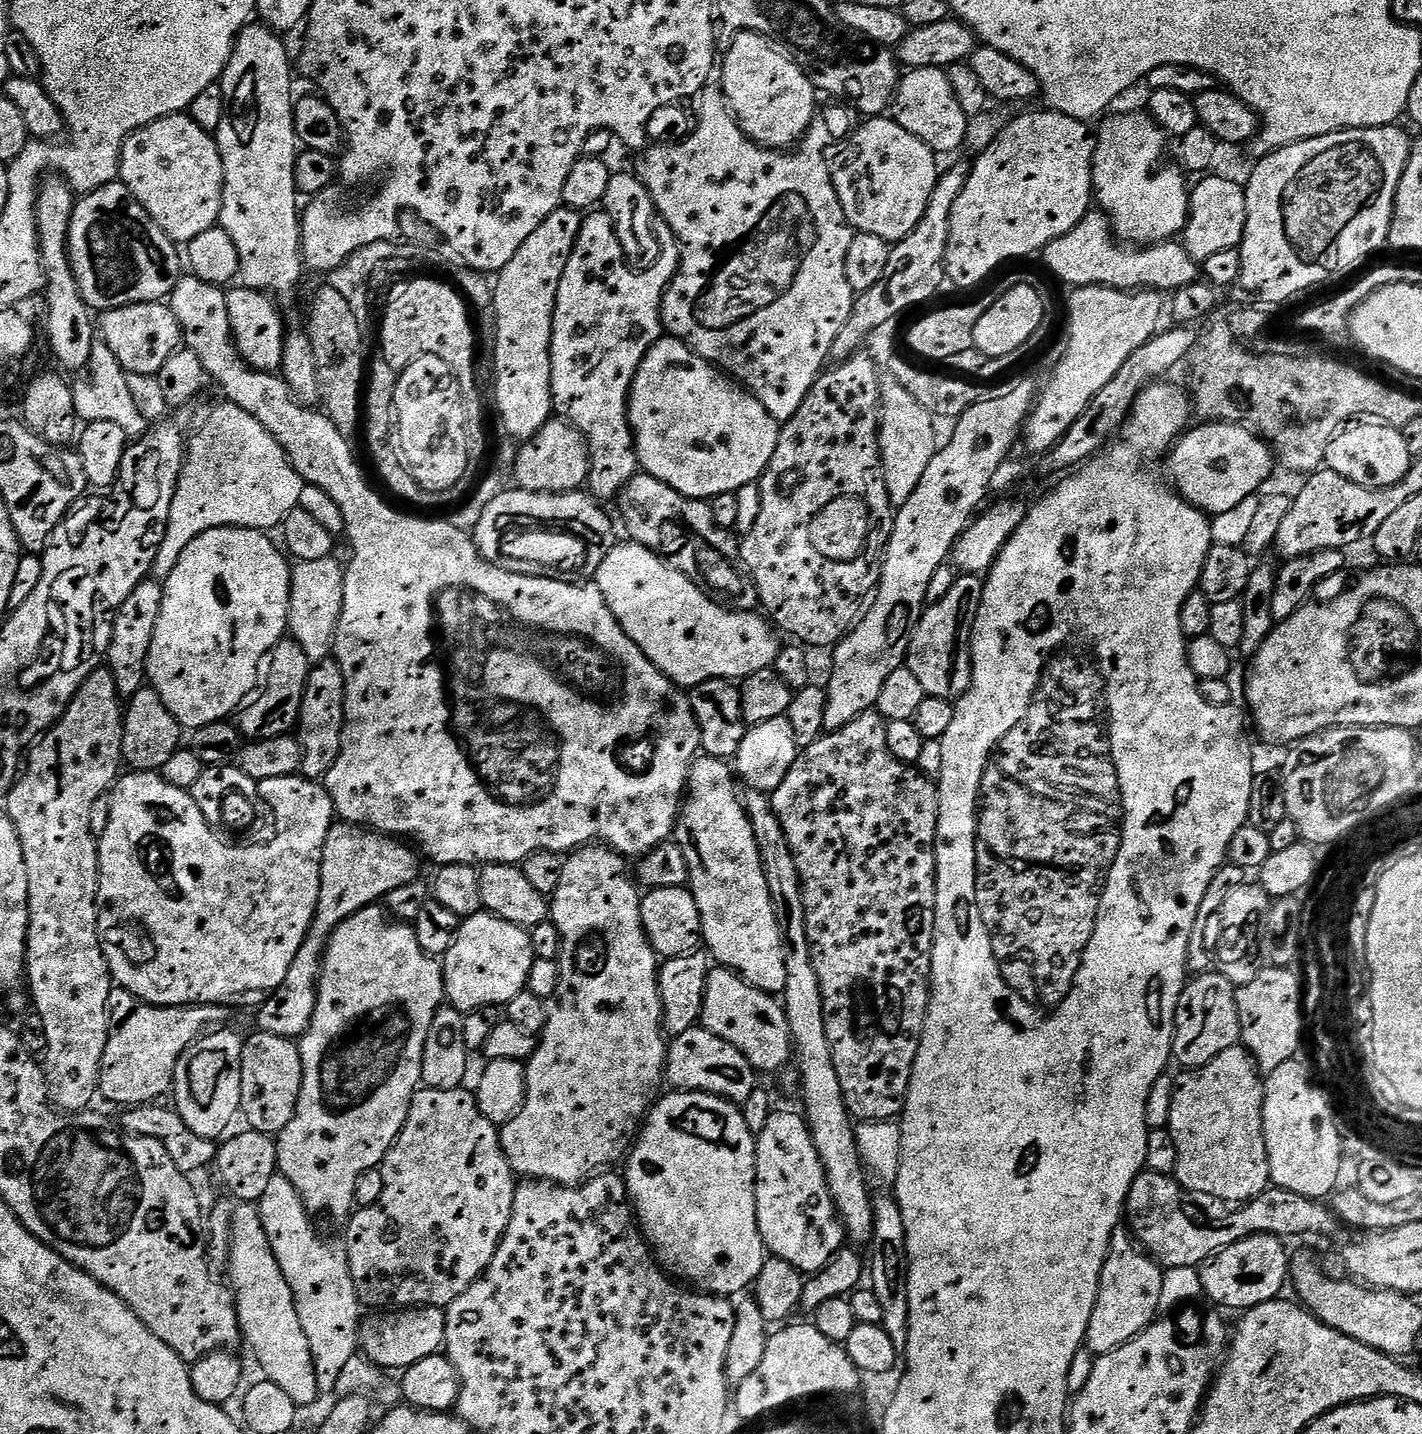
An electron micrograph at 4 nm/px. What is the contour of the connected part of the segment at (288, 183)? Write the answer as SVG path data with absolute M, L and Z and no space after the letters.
M260 22L249 23L236 37L220 79L224 96L223 116L214 139L223 158L224 170L223 206L218 222L238 251L239 281L245 288L266 292L283 301L299 286L304 263L300 247L300 200L296 190L298 141L293 124L294 70L290 68L290 58L281 40L277 33Z

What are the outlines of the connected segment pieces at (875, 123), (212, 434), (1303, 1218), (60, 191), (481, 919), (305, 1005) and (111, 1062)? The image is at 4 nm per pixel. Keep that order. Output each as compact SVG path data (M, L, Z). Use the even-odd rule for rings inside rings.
M868 118L831 165L834 190L856 232L899 242L918 226L936 185L937 153L891 118Z
M222 402L222 405L216 407L207 418L204 426L189 440L186 444L185 458L183 468L179 474L179 481L176 483L175 494L172 496L170 514L168 515L167 522L165 524L164 534L159 539L157 545L155 561L152 563L151 577L158 581L163 581L168 578L169 574L173 572L178 564L178 560L182 556L182 552L186 550L187 546L190 546L194 538L198 538L198 535L205 533L206 530L216 528L246 528L246 529L258 529L260 531L271 531L272 528L281 527L286 517L293 512L296 507L299 507L302 496L302 490L304 489L304 480L301 478L297 471L294 470L293 464L290 463L288 455L282 450L282 446L278 445L277 440L269 434L264 426L253 415L246 413L236 404L229 404Z
M1145 1170L1130 1186L1123 1210L1126 1224L1129 1224L1127 1227L1135 1243L1165 1269L1203 1265L1223 1248L1229 1248L1247 1236L1332 1236L1342 1228L1340 1219L1327 1203L1275 1186L1269 1186L1247 1204L1228 1210L1217 1220L1211 1220L1206 1213L1200 1212L1195 1202L1172 1176Z
M48 178L36 193L36 229L40 235L40 265L46 273L46 297L48 296L48 344L61 364L61 369L83 373L91 358L91 347L98 333L93 313L85 304L74 278L72 263L68 257L68 231L76 209L78 196L63 178Z
M487 910L474 913L461 923L450 950L442 957L447 1003L465 1014L476 1012L480 1008L507 1006L517 994L527 989L533 959L532 938L525 929L514 926L514 922L506 922Z
M333 823L324 843L324 857L320 863L320 893L312 929L308 931L308 937L298 950L280 989L259 1005L257 1012L260 1013L256 1016L255 1025L259 1031L289 1038L304 1035L304 1029L314 1014L316 985L320 982L324 953L328 951L328 937L334 934L342 921L358 910L383 901L390 890L398 890L398 886L406 886L417 879L417 853L412 853L407 846L397 837L385 836L383 832L374 832L355 824Z
M119 986L112 989L108 1011L108 1041L100 1063L98 1092L110 1103L123 1106L150 1104L167 1092L169 1095L182 1054L209 1029L221 1023L219 1007L156 1008Z

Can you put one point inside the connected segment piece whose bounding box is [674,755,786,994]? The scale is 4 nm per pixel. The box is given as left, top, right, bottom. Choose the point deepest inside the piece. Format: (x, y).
(726, 877)

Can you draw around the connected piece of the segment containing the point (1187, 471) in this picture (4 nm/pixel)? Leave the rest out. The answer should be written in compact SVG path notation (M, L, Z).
M1200 422L1189 427L1167 453L1168 472L1176 479L1175 491L1209 517L1216 517L1259 493L1274 467L1274 453L1267 440L1243 424Z

